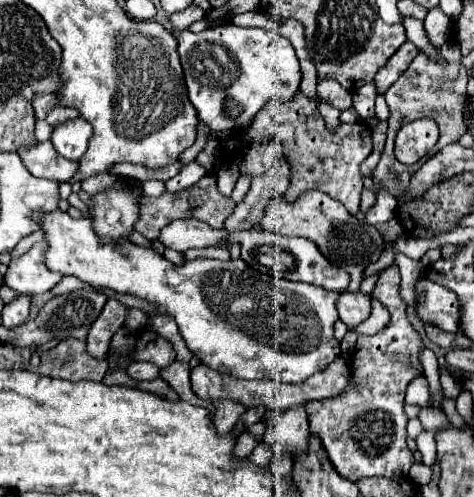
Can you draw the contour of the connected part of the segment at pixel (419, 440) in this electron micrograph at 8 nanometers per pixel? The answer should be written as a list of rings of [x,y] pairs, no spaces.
[[[422,431],[416,437],[416,447],[424,457],[424,463],[430,467],[436,459],[436,431]]]

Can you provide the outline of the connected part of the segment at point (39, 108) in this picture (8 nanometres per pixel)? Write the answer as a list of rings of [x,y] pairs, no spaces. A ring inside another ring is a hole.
[[[38,95],[34,99],[34,111],[36,111],[36,119],[46,119],[46,115],[58,105],[58,97],[56,95]]]

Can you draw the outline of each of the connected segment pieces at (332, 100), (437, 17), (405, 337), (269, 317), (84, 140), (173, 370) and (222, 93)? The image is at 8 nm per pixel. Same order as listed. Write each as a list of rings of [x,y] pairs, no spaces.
[[[322,79],[316,83],[318,99],[326,99],[330,105],[338,107],[340,111],[352,107],[352,93],[346,91],[338,81],[334,79]]]
[[[438,7],[428,11],[428,15],[424,19],[424,31],[426,31],[426,35],[430,35],[432,47],[442,47],[446,43],[446,39],[450,37],[450,29],[452,29],[452,21]]]
[[[396,265],[380,275],[372,295],[390,309],[392,319],[380,333],[362,337],[362,341],[356,343],[352,377],[358,385],[344,395],[306,403],[310,433],[318,435],[330,463],[338,475],[348,481],[372,475],[406,477],[414,463],[412,451],[406,445],[408,417],[404,413],[404,393],[410,381],[424,373],[420,363],[420,351],[424,345],[420,335],[408,323],[406,303],[400,295],[400,271]]]
[[[56,209],[52,213],[32,213],[32,219],[40,225],[40,229],[44,231],[46,235],[46,253],[44,253],[44,263],[50,271],[58,271],[62,275],[74,275],[78,279],[82,279],[84,283],[90,283],[92,287],[108,287],[112,291],[118,291],[118,293],[132,293],[136,297],[142,297],[146,301],[152,301],[158,305],[158,311],[160,315],[172,315],[178,323],[178,329],[180,329],[180,335],[182,339],[186,341],[186,347],[200,359],[200,363],[204,363],[208,367],[229,374],[233,377],[240,377],[240,379],[264,379],[264,377],[270,377],[272,381],[280,381],[280,383],[302,383],[304,379],[308,379],[310,375],[318,373],[318,371],[324,371],[330,363],[336,361],[336,357],[340,355],[340,343],[336,341],[334,337],[334,321],[338,319],[338,311],[336,311],[336,299],[340,293],[334,293],[334,291],[324,291],[322,287],[316,287],[316,285],[308,285],[308,283],[296,283],[296,281],[286,281],[286,279],[274,279],[274,277],[268,277],[266,273],[260,273],[252,267],[248,267],[242,259],[230,259],[230,261],[214,261],[214,259],[194,259],[194,261],[188,261],[184,267],[174,267],[170,261],[166,261],[162,255],[158,255],[154,249],[144,249],[144,247],[138,247],[134,243],[124,243],[122,247],[116,247],[114,243],[110,243],[106,237],[100,239],[94,231],[92,231],[92,219],[86,219],[86,217],[80,217],[80,219],[74,219],[70,217],[68,213]]]
[[[74,119],[54,129],[52,143],[54,149],[68,161],[80,161],[88,149],[90,135],[92,135],[90,123],[86,123],[84,119]]]
[[[174,361],[170,363],[170,367],[162,367],[160,369],[160,377],[178,393],[178,397],[182,401],[188,401],[192,405],[198,405],[198,407],[206,407],[210,411],[210,419],[214,417],[216,413],[216,407],[210,403],[210,401],[202,401],[194,395],[192,387],[190,387],[190,365],[188,363],[182,363],[182,361]]]
[[[226,23],[226,25],[210,27],[202,33],[182,31],[178,35],[178,53],[184,67],[188,97],[196,107],[198,119],[204,121],[212,131],[224,131],[224,133],[242,131],[252,123],[254,115],[260,109],[264,109],[266,103],[270,101],[286,103],[300,89],[302,73],[290,41],[278,33],[268,33],[258,27],[236,27],[232,23]]]

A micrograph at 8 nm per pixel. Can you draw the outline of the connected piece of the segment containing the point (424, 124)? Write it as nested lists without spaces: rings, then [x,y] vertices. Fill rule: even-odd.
[[[420,119],[404,125],[396,135],[396,159],[400,163],[416,163],[422,159],[438,141],[438,125],[434,119]]]

